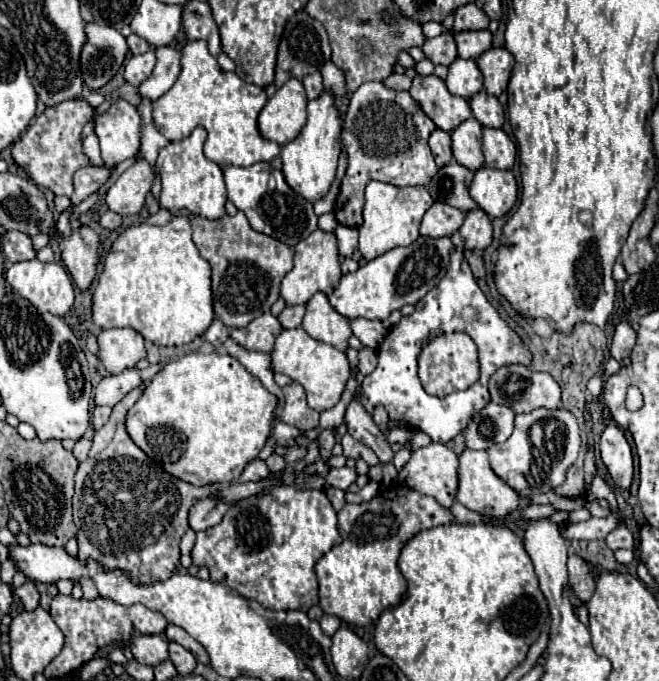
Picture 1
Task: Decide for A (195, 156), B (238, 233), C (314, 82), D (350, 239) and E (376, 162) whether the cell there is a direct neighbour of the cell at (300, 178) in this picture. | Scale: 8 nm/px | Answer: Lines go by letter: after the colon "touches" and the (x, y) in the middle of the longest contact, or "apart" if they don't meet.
A: apart
B: apart
C: touches (317, 96)
D: apart
E: touches (340, 133)

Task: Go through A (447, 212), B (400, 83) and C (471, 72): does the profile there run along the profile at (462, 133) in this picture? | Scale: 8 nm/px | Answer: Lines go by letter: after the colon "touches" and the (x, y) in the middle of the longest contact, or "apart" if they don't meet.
A: apart
B: apart
C: apart

